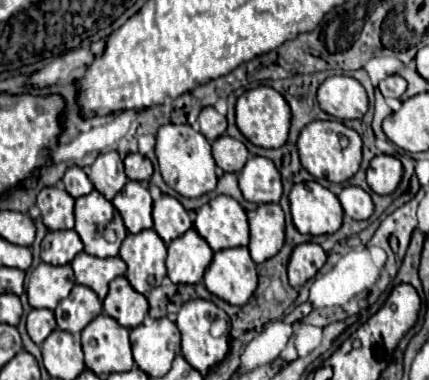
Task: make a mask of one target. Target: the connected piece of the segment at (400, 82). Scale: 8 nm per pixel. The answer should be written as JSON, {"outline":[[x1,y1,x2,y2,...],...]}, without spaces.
{"outline":[[388,75,384,81,380,81,378,89,384,97,400,97,406,91,406,79,400,75]]}

